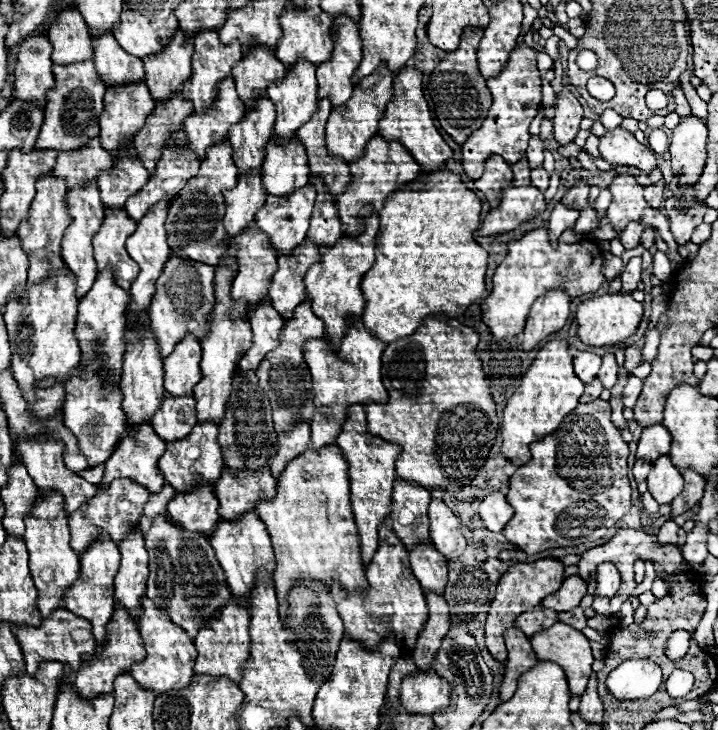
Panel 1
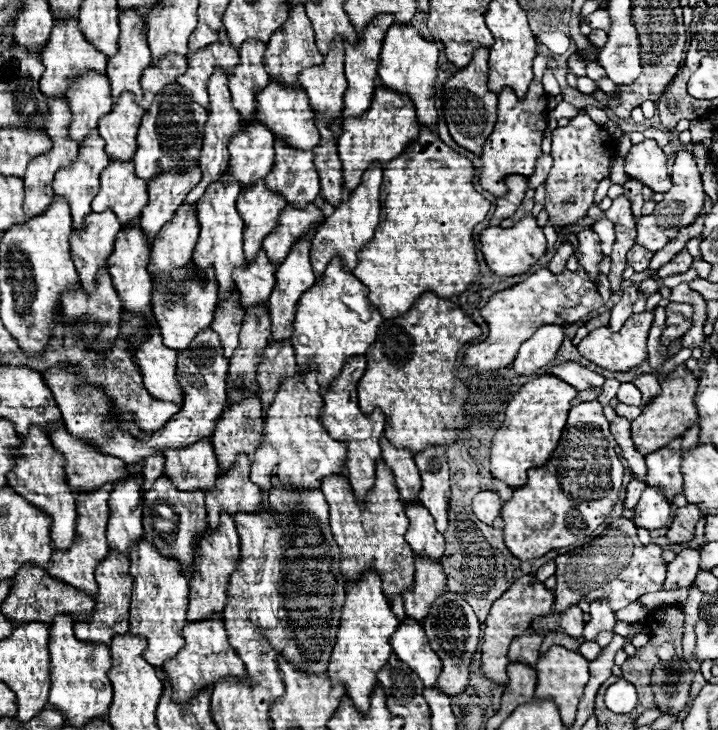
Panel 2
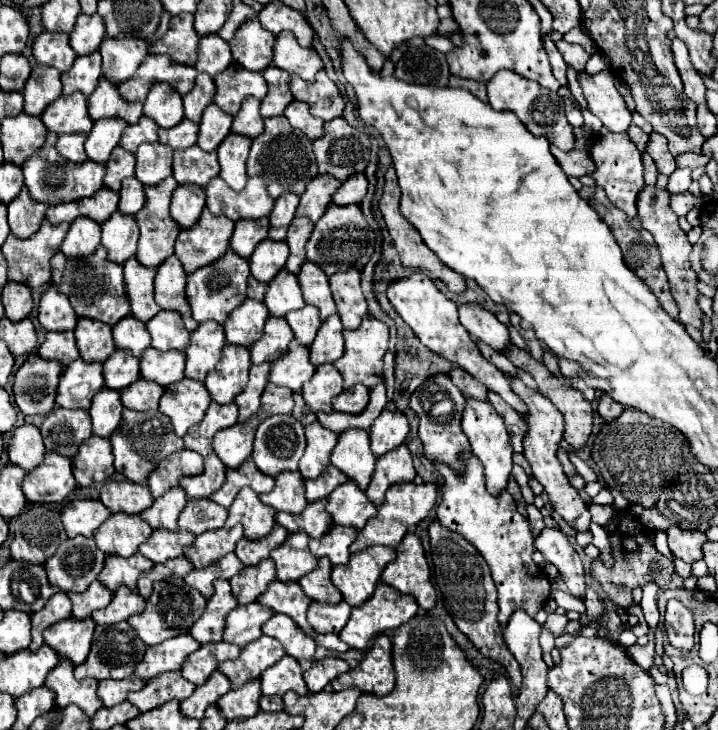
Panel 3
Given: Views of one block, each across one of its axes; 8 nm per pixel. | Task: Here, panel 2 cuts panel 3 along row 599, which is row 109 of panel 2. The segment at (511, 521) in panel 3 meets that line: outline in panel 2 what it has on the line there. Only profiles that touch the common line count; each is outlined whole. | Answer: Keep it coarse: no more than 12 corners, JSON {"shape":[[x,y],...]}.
{"shape":[[498,94],[498,120],[482,146],[480,186],[530,176],[548,128],[548,94]]}

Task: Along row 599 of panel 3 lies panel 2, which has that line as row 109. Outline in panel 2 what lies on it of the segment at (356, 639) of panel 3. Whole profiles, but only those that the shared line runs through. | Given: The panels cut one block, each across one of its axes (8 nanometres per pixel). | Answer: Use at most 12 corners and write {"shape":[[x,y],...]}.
{"shape":[[378,86],[366,116],[344,118],[342,180],[398,158],[420,126],[408,96]]}

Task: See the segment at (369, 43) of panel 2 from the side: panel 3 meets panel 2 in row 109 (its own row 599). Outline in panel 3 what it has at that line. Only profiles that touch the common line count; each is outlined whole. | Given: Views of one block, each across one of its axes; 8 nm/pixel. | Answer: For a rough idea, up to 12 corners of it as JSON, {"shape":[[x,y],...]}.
{"shape":[[366,548],[332,568],[332,584],[350,606],[374,594],[394,548]]}

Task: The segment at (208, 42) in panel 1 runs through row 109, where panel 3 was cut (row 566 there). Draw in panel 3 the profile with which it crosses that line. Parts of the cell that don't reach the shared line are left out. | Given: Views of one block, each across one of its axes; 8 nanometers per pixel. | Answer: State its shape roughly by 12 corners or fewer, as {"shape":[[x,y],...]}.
{"shape":[[240,524],[208,530],[186,548],[194,568],[234,552],[244,538]]}

